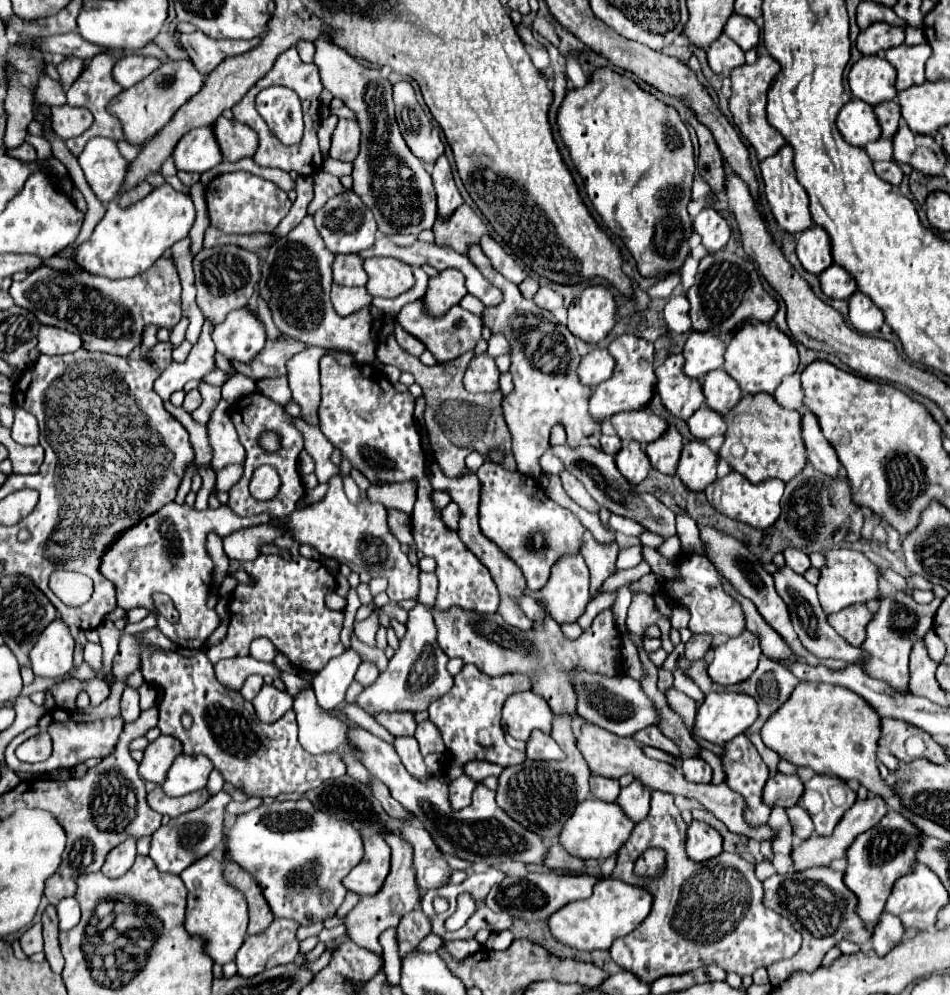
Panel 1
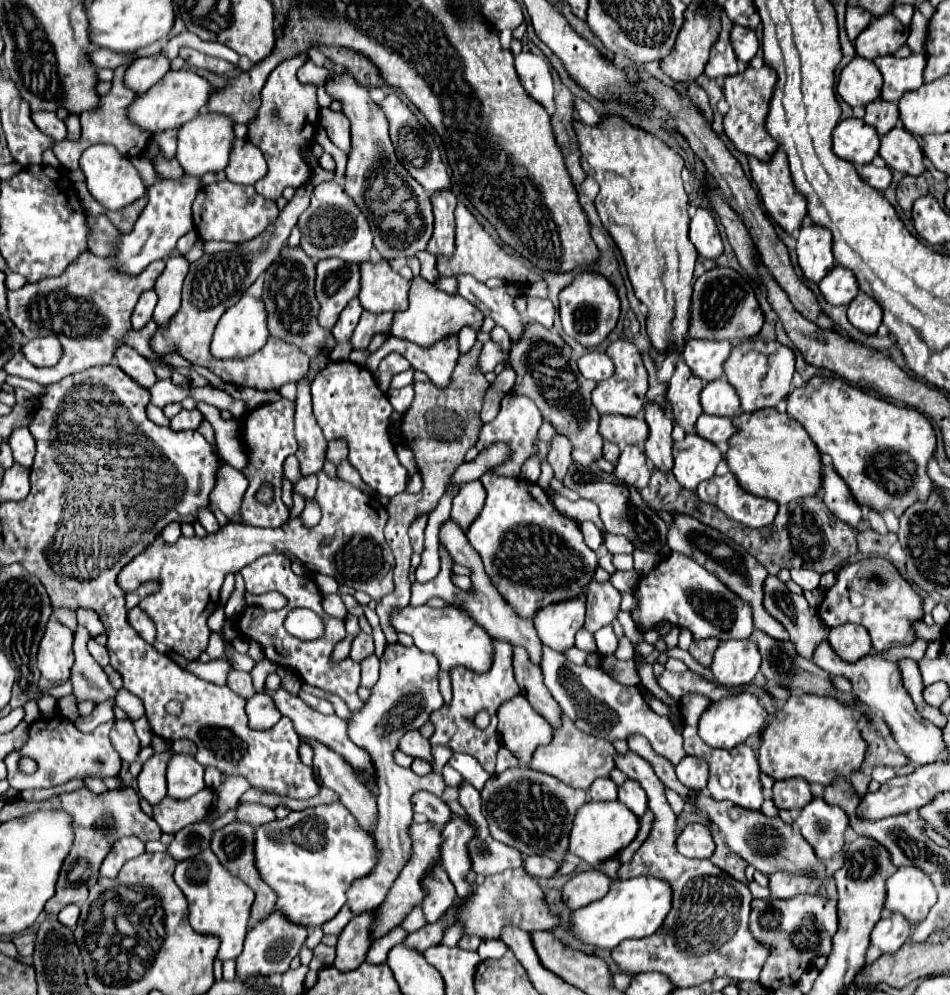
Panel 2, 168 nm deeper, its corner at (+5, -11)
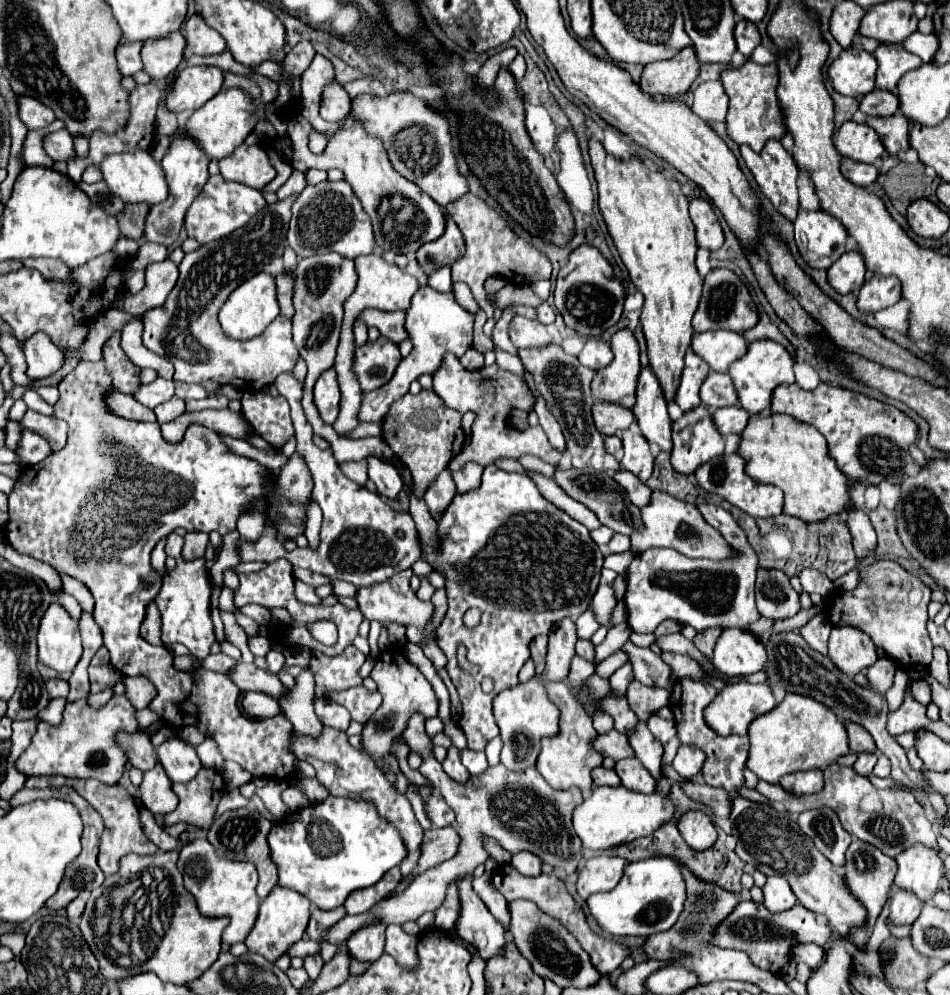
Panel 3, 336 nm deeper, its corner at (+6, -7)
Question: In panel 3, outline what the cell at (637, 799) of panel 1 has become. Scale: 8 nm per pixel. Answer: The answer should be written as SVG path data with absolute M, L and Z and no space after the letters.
M625 758L619 760L615 766L621 784L627 788L639 788L641 792L653 792L655 790L655 778L649 774L649 770L641 764L639 758Z

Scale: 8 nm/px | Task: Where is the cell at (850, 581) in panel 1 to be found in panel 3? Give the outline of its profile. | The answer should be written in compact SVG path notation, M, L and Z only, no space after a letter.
M881 560L861 574L861 582L851 592L835 592L827 598L827 618L835 626L855 626L863 630L875 646L883 648L907 672L915 666L931 664L931 638L927 632L927 604L931 588L897 562Z

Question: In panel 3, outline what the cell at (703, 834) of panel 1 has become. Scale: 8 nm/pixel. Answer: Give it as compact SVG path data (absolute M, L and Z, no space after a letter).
M689 810L685 812L679 822L677 828L683 836L683 840L693 848L693 850L707 850L715 844L717 840L717 830L713 826L713 822L709 820L709 816L701 810Z

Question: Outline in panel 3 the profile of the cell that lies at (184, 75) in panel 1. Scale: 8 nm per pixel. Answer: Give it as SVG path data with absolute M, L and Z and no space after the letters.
M193 66L179 72L173 90L167 94L171 112L197 110L223 86L223 70L215 66Z

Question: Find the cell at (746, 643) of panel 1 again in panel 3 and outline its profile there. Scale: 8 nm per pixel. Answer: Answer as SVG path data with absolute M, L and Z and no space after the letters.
M725 628L715 644L711 662L725 676L749 676L765 666L767 652L749 630Z

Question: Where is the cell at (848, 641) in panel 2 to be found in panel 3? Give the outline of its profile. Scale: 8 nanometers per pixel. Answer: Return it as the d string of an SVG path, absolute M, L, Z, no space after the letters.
M833 626L829 638L829 658L841 672L855 676L857 672L869 668L877 660L877 654L869 636L857 632L857 628Z

